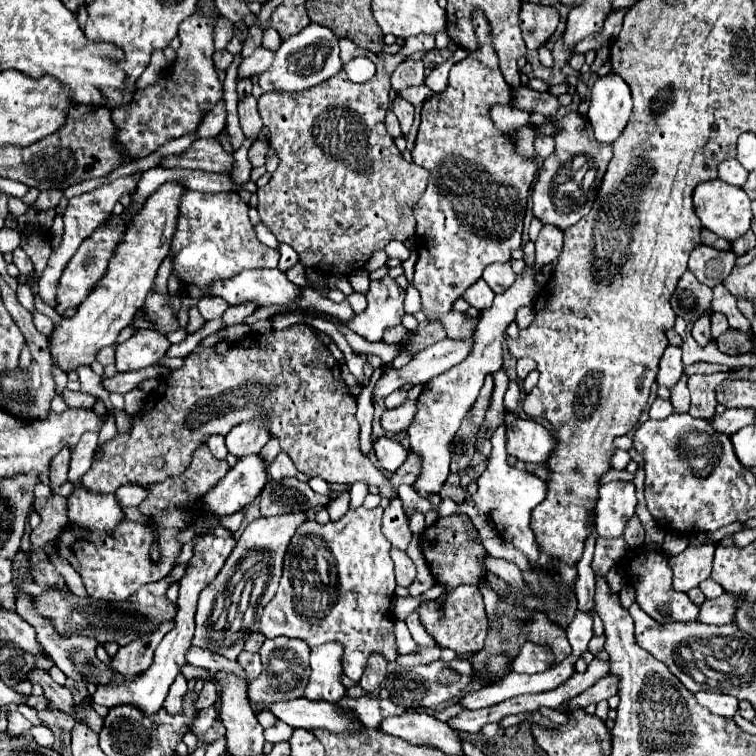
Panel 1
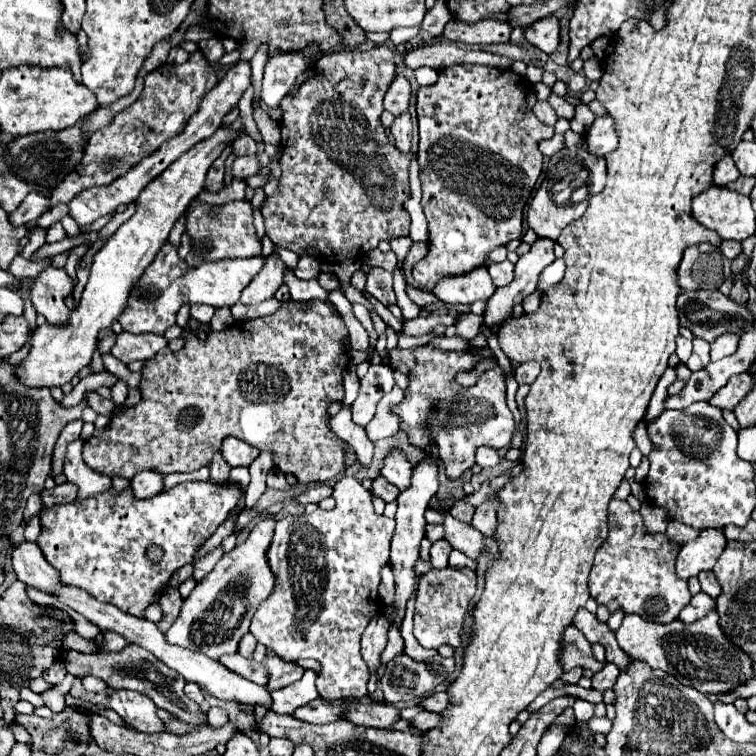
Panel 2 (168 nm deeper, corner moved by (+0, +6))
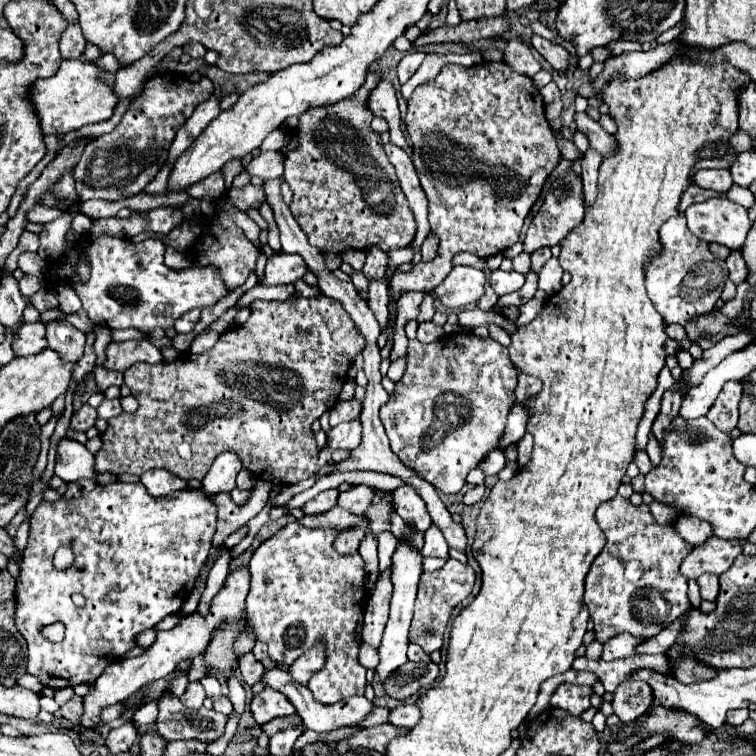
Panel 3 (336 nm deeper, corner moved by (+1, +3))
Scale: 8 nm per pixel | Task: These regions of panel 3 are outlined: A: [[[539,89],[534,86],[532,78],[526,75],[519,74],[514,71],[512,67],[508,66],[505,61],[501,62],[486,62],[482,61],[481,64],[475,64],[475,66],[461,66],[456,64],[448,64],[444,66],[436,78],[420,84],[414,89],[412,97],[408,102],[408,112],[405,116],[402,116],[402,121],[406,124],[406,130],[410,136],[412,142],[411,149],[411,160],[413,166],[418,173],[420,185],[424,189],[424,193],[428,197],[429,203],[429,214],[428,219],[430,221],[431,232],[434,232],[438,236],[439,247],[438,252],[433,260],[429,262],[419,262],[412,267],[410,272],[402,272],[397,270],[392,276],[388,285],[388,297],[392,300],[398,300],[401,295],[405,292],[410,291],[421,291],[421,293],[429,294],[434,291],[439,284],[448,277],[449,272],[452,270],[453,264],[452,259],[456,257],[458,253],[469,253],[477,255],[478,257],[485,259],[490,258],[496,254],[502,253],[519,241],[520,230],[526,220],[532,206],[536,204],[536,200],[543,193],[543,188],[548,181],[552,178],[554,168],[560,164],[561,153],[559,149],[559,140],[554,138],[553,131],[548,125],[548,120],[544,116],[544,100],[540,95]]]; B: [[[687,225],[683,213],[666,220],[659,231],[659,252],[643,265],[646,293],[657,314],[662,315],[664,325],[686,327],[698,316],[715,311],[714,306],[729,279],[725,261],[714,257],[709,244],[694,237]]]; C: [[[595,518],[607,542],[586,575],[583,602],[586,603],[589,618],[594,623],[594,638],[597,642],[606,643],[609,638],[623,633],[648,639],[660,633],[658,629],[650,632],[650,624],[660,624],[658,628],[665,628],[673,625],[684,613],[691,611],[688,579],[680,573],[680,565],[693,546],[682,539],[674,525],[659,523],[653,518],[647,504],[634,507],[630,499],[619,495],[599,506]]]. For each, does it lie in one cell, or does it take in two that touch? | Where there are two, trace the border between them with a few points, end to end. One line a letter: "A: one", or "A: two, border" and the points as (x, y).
A: one
B: one
C: one

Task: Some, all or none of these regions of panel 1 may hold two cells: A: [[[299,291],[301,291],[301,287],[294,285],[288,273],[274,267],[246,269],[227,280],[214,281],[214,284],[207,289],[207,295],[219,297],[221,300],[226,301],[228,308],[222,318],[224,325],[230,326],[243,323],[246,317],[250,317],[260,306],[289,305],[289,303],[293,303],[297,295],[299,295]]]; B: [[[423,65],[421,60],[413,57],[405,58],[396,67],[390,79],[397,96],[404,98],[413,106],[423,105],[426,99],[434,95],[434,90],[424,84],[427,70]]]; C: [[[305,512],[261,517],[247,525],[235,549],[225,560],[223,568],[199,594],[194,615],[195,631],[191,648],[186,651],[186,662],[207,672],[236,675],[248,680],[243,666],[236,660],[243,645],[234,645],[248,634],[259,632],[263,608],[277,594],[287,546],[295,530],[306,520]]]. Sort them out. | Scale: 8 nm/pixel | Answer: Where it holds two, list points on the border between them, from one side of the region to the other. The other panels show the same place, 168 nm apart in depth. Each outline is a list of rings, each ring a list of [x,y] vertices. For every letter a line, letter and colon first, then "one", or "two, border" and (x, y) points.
A: two, border (260, 305), (254, 300), (245, 300), (228, 306)
B: two, border (424, 84), (406, 86), (396, 91)
C: two, border (191, 647), (208, 648), (222, 654), (226, 658), (235, 660)

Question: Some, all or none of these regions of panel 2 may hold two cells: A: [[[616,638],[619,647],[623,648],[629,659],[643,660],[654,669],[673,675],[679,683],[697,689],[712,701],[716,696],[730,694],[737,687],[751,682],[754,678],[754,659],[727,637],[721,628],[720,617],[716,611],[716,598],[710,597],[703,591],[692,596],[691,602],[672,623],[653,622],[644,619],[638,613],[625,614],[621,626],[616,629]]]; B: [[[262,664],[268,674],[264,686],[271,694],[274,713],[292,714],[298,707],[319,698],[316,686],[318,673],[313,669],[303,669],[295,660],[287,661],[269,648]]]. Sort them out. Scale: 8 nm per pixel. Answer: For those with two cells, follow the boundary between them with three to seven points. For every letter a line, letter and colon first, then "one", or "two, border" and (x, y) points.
A: two, border (715, 611), (711, 610), (701, 618), (690, 622), (677, 618)
B: two, border (305, 669), (297, 680), (270, 692)

